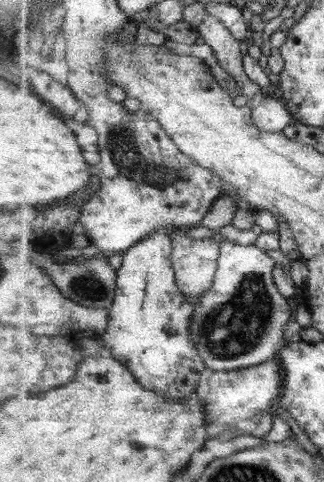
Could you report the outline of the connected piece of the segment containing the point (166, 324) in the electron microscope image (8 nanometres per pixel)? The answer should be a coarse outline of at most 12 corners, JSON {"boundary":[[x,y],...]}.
{"boundary":[[173,231],[122,253],[101,339],[172,399],[211,373],[176,281]]}

